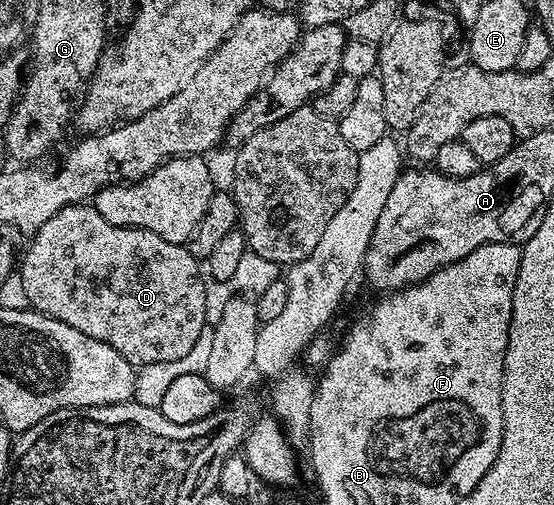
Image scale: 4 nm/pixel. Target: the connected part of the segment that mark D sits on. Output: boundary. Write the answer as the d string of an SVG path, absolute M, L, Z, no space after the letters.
M79 204L76 206L65 206L60 208L40 229L33 231L30 247L26 250L26 255L20 258L20 273L24 280L24 292L28 292L30 306L37 310L39 314L46 314L50 318L60 320L68 324L68 328L76 328L76 332L84 332L84 336L92 336L92 340L107 342L124 360L128 360L135 368L141 368L148 364L160 364L168 360L178 360L180 356L186 356L192 352L192 344L200 340L200 332L207 329L206 322L206 282L204 270L200 267L199 259L192 256L192 252L181 242L169 242L164 240L164 236L156 236L156 232L143 230L140 226L117 226L108 224L104 216L95 210L93 205Z

